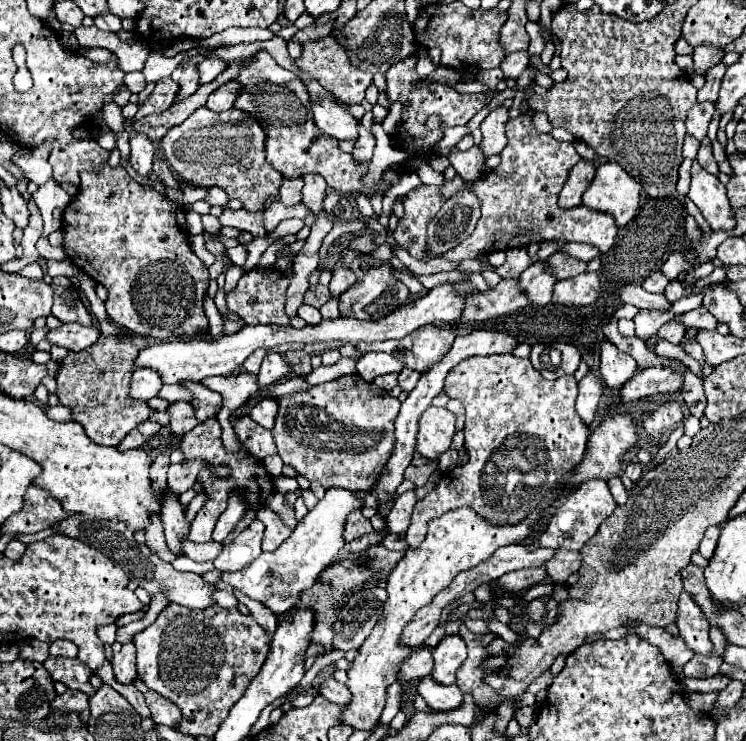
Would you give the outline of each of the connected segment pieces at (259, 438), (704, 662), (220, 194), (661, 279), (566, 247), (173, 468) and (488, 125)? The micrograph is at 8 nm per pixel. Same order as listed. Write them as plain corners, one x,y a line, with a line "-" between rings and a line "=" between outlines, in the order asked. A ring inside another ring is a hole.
248,415
240,417
234,425
234,433
236,437
242,441
242,445
246,445
246,449
258,457
258,459
266,459
270,455
276,455
276,445
272,439
272,433
264,427
260,427
258,423
254,423
=
694,655
684,665
686,677
714,677
718,673
718,667
722,665
722,657
706,657
706,655
=
210,187
208,193
206,193
206,197
204,197
204,201
210,203
210,205
226,207
226,203
228,203
228,195
226,195
222,189
218,189
218,187
=
654,271
652,275
648,275
648,277
644,279
642,287
644,287
646,291
650,291
650,293
664,293
664,289
666,289
668,283
670,283
670,281
662,275
662,271
=
562,243
560,251
570,255
570,257
576,257
580,261
590,261
590,259
600,255
596,247
590,247
590,245
584,245
584,243
=
184,461
178,465
170,465
168,469
168,487
174,493
184,493
188,489
192,489
192,485
196,483
198,473
206,467
204,461
=
498,107
494,111
490,111
490,115
482,121
480,129
482,129
482,151
484,157
488,155
496,155
506,147
506,135
504,135
504,125
508,121
508,109
506,107

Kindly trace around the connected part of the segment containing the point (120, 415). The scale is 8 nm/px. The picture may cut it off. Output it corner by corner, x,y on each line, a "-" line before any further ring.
81,271
78,275
79,290
86,296
90,308
100,323
100,343
94,347
80,351
80,353
68,353
68,357
60,363
58,371
58,399
62,405
72,409
72,419
82,423
86,435
98,443
98,445
118,445
122,437
128,435
130,429
134,429
138,423
146,421
152,409
138,399
128,397
130,389
130,375
134,371
132,361
134,355
138,355
138,349
130,341
116,341
114,335
120,331
116,325
108,323
104,302
97,296
95,281

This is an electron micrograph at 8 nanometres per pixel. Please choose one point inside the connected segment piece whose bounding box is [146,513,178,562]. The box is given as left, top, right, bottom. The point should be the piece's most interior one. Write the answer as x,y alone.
155,533

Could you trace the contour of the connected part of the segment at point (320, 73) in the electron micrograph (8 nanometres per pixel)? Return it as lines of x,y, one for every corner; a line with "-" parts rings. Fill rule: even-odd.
322,37
318,41
308,41
302,45
302,55
294,61
298,67
298,73
308,73
310,77
314,77
326,91
330,91
334,97
338,97
340,101
354,105
354,103
362,103
364,99
364,91
366,87
372,83
372,75
360,71
358,67
354,67
350,63
350,59
346,57
346,49
332,37

